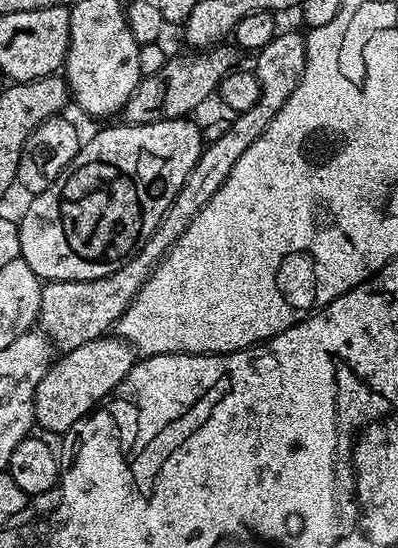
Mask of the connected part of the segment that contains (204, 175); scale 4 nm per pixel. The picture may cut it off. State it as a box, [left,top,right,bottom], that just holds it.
[38,32,306,353]

